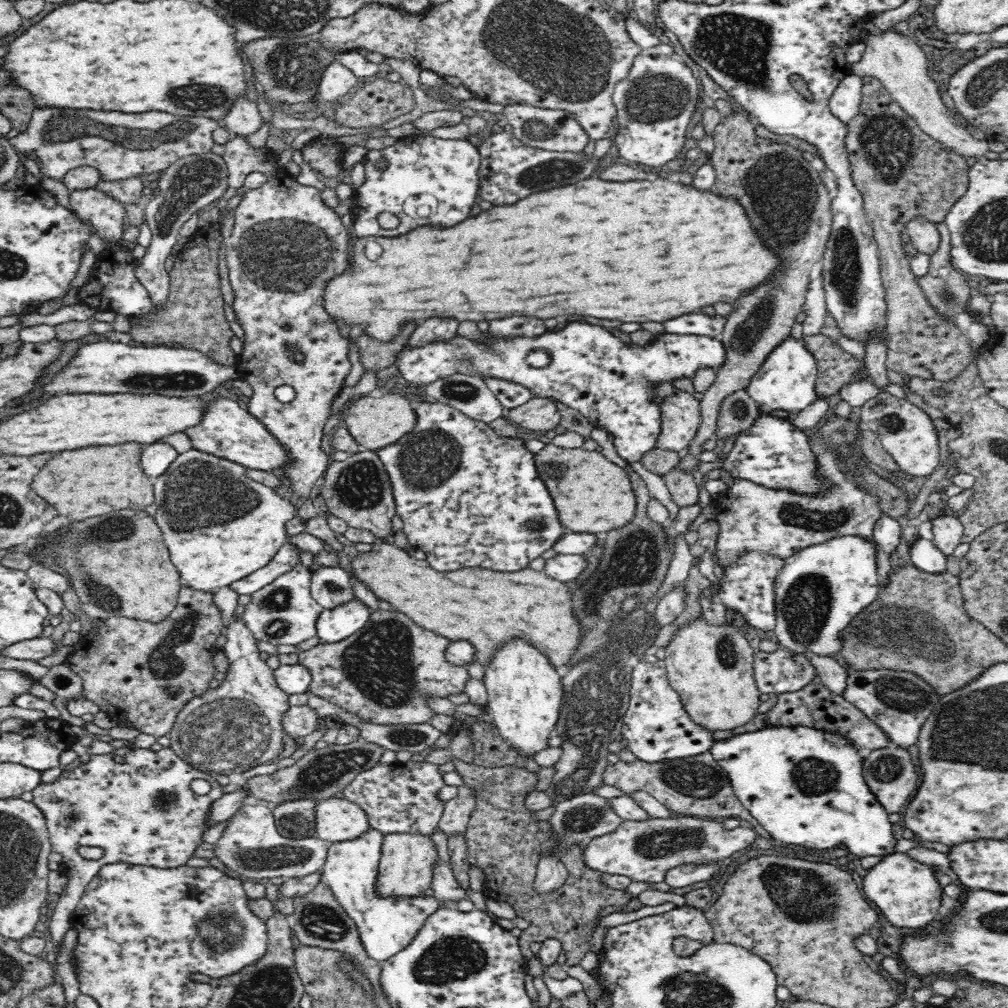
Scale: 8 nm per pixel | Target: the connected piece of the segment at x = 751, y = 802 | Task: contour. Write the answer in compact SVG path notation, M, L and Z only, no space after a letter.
M765 727L756 732L714 739L709 752L725 771L736 798L773 840L816 850L844 847L858 857L885 857L897 852L889 815L862 778L864 753L848 745L843 738L806 727Z

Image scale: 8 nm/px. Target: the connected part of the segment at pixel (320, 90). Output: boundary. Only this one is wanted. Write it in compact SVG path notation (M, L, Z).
M332 61L321 72L313 98L318 102L335 103L347 97L352 89L356 87L356 82L358 82L358 78L347 68Z

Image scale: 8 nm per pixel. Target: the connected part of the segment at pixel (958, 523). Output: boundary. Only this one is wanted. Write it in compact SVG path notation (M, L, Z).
M948 511L934 515L930 519L932 542L948 556L961 542L963 535L962 521Z

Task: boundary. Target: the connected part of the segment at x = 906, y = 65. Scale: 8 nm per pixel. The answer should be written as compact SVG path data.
M890 32L884 34L868 34L865 38L865 51L862 60L851 65L852 74L875 78L888 91L890 98L895 100L916 122L920 130L945 146L949 152L970 158L984 158L988 154L988 140L978 140L966 131L966 127L956 118L955 113L946 107L940 99L938 86L928 75L928 58L916 45L912 37L900 37Z

